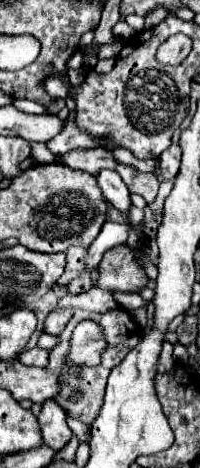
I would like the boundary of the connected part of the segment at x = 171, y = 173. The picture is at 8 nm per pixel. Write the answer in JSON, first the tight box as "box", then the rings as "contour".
{"box":[158,144,180,180],"contour":[[[172,144],[168,150],[164,150],[160,156],[158,156],[160,164],[160,176],[164,180],[172,180],[176,174],[178,174],[178,168],[180,168],[180,146],[178,144]]]}

